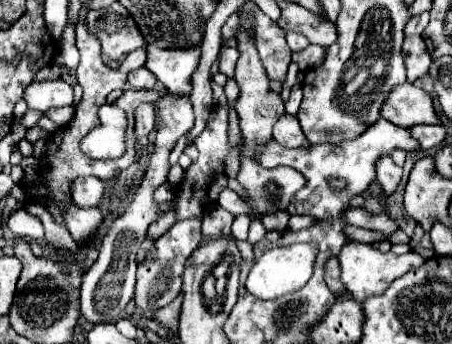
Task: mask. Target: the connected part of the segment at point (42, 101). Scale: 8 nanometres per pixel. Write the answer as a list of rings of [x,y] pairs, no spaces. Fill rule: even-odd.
[[[45,80],[31,82],[25,90],[25,102],[29,108],[47,112],[53,106],[71,106],[73,88],[63,80]]]

